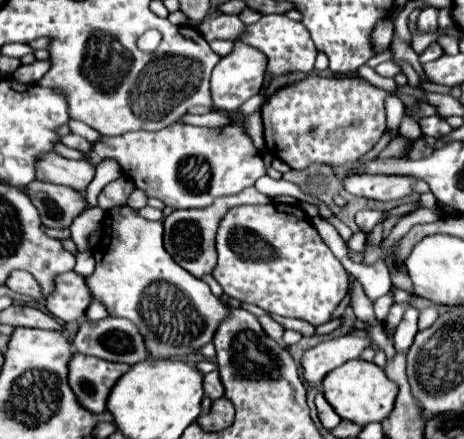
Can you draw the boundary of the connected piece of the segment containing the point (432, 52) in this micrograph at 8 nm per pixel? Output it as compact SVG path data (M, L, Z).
M433 42L430 47L426 47L426 51L424 51L424 53L420 53L420 57L418 57L418 59L420 59L420 63L424 65L424 63L428 63L428 61L438 59L442 53L444 53L444 51L442 51L442 47L440 47L437 42Z

